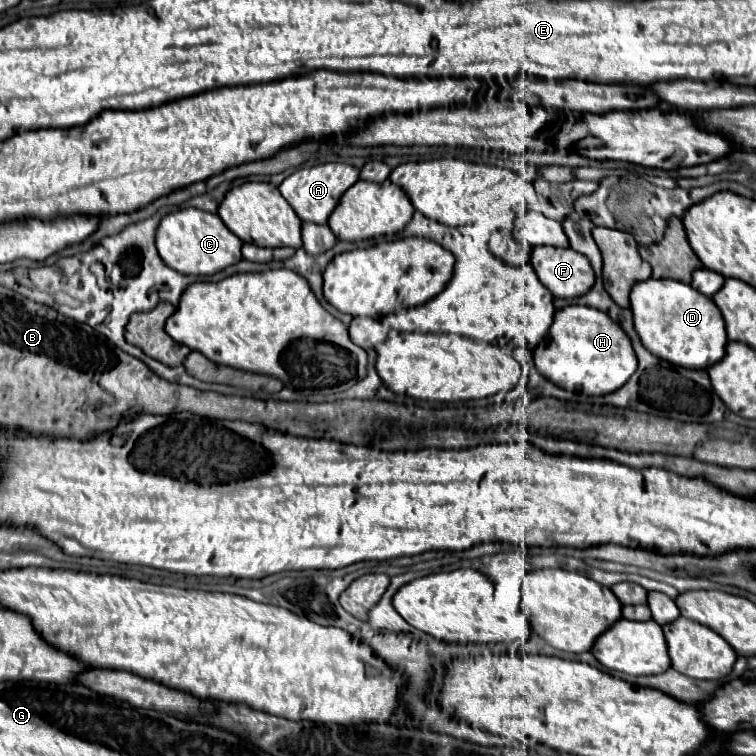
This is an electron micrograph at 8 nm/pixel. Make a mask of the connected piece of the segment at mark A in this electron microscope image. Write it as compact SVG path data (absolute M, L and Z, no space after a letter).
M325 162L319 166L311 166L311 168L299 168L295 170L291 176L287 176L281 186L279 192L283 194L283 198L293 206L293 210L297 212L297 216L303 222L315 222L315 224L327 224L333 208L337 206L341 194L353 186L359 180L359 170L343 164L343 162Z

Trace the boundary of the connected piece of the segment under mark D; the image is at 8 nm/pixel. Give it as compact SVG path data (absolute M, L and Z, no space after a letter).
M643 280L631 290L635 330L647 350L683 368L709 368L723 358L727 336L725 322L715 302L689 284L677 280Z

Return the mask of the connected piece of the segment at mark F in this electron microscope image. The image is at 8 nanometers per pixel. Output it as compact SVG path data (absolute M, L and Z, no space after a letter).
M537 246L531 252L531 264L541 284L557 298L583 296L595 282L589 260L571 248Z

